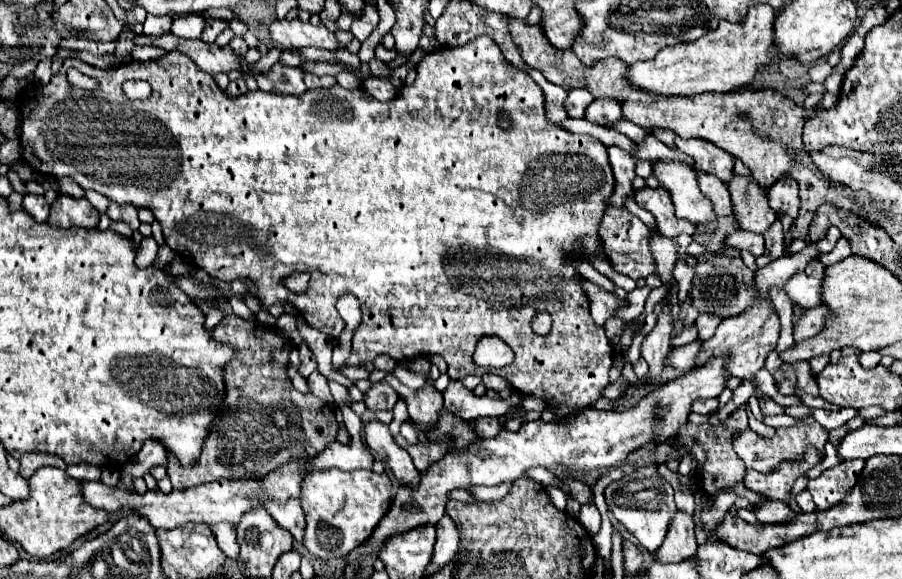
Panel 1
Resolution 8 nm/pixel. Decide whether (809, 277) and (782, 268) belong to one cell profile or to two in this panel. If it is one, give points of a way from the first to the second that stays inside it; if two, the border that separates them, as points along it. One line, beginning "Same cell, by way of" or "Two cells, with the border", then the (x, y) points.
Two cells, with the border (783, 288), (784, 284), (795, 273), (799, 273), (800, 270), (803, 270), (808, 265), (808, 262), (818, 259)

